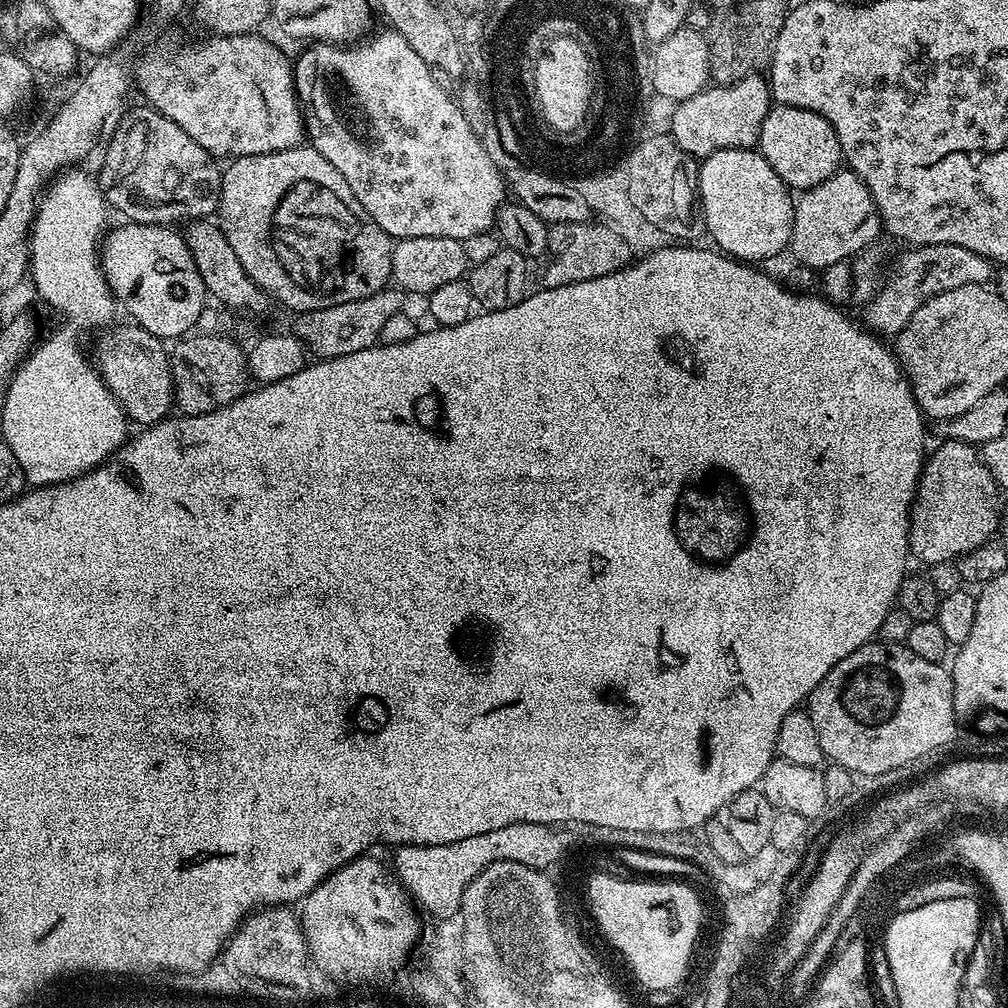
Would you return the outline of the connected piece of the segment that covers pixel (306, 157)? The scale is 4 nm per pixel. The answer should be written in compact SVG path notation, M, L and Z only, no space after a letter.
M315 146L304 147L287 148L270 154L237 156L229 163L232 164L229 168L223 169L220 177L218 223L226 234L226 242L230 242L234 254L238 254L238 262L242 262L242 270L246 270L248 277L268 293L275 303L277 300L278 303L285 304L292 314L322 310L326 306L342 306L342 302L354 302L358 298L366 298L370 294L389 287L392 280L393 237L387 236L382 230L382 226L378 226L378 222L374 222L374 218L370 218L370 214L362 206L362 202L358 202L354 190L350 190L350 182L346 182L346 178L342 178L342 174L338 174L338 170L334 170L334 166L330 166L330 162L326 162L326 158L322 158L322 154Z

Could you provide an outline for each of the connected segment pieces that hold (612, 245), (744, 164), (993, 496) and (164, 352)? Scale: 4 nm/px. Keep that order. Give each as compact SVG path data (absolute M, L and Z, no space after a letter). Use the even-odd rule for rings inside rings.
M607 223L553 224L548 230L548 250L543 261L544 273L541 274L539 283L545 288L557 288L574 282L586 282L590 278L602 278L616 272L625 264L633 263L633 260L632 247Z
M756 148L718 150L699 161L698 208L702 213L703 227L712 235L711 243L733 260L761 262L787 249L792 243L796 213L793 193L782 182L782 178L774 174L774 166L770 166L770 162L766 162L766 158Z
M945 439L937 444L925 459L908 522L909 553L927 566L951 564L970 554L970 550L989 543L1002 523L1002 489L986 470L979 451L964 441Z
M129 325L113 327L101 335L103 337L98 342L94 363L129 421L138 426L156 424L165 419L174 406L171 357L165 343L156 335L140 325Z

